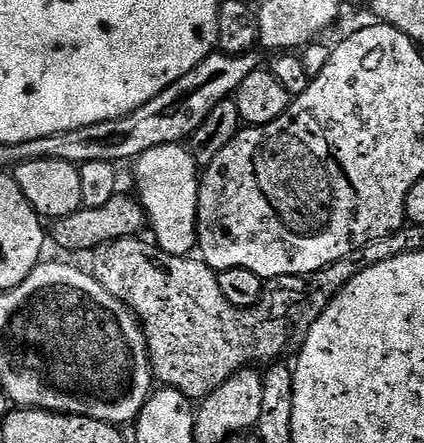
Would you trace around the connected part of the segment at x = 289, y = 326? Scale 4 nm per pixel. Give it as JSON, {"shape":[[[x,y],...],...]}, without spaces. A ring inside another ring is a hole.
{"shape":[[[138,236],[122,237],[99,246],[94,250],[95,262],[89,265],[89,269],[97,283],[101,283],[105,291],[109,291],[109,295],[116,297],[138,317],[147,337],[147,351],[154,380],[160,386],[175,389],[190,399],[208,397],[213,391],[217,391],[217,387],[221,387],[221,383],[245,368],[263,367],[268,363],[278,362],[286,349],[298,350],[306,339],[311,324],[325,311],[327,302],[336,297],[358,275],[361,268],[354,256],[346,257],[314,278],[315,290],[312,293],[303,283],[299,283],[296,284],[299,285],[296,289],[264,292],[262,299],[253,308],[238,309],[233,307],[233,303],[229,303],[229,299],[225,299],[225,295],[221,295],[216,270],[210,269],[201,259],[191,255],[169,255],[150,240],[139,240],[143,239]]]}

